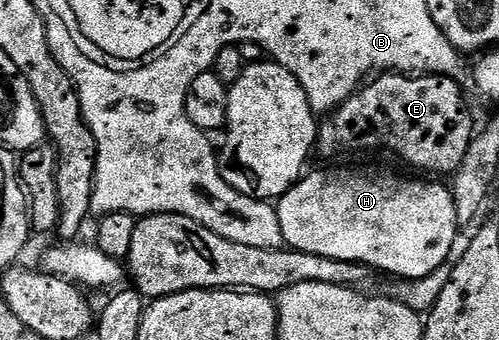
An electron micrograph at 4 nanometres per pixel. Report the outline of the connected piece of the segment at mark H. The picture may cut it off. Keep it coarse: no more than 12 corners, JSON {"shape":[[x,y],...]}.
{"shape":[[362,169],[276,201],[289,248],[398,277],[451,260],[453,194]]}

